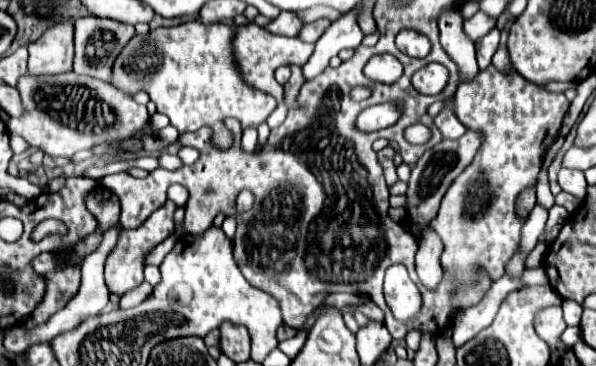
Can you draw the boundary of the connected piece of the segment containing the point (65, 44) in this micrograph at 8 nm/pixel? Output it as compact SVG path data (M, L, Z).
M58 23L38 39L38 43L28 45L28 73L30 75L60 75L68 73L74 57L74 27L70 23Z

